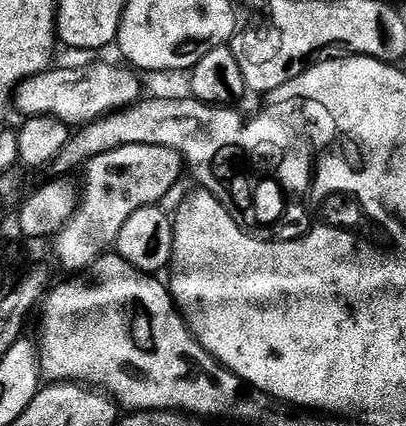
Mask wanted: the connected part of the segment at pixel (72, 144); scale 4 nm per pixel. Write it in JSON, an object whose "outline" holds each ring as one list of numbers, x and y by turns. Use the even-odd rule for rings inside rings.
{"outline":[[144,97,132,106,113,111,111,114,102,116,101,119,94,120,93,123,81,126,69,138,63,152,56,158,54,169,58,171,57,174,66,175,70,173,68,171,78,166,81,168,84,164,87,164,88,160,106,151,113,151,126,145,158,145,177,151,180,154,183,166,187,170,189,167,192,170,193,177,200,182,197,184,213,195,215,191,226,191,226,189,222,189,222,179,226,179,226,173,242,173,244,171,244,167,236,167,236,161,244,163,244,123,240,123,244,114,243,110,233,109,231,106,198,106,196,100,191,97,185,97,185,99,147,99,147,97]]}

